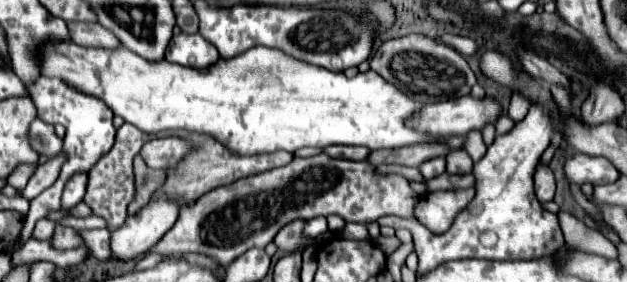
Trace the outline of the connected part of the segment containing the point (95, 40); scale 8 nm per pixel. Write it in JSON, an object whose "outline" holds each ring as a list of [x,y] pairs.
{"outline":[[[68,25],[70,37],[76,45],[82,47],[104,47],[104,49],[118,49],[122,43],[114,33],[104,29],[102,25]]]}

